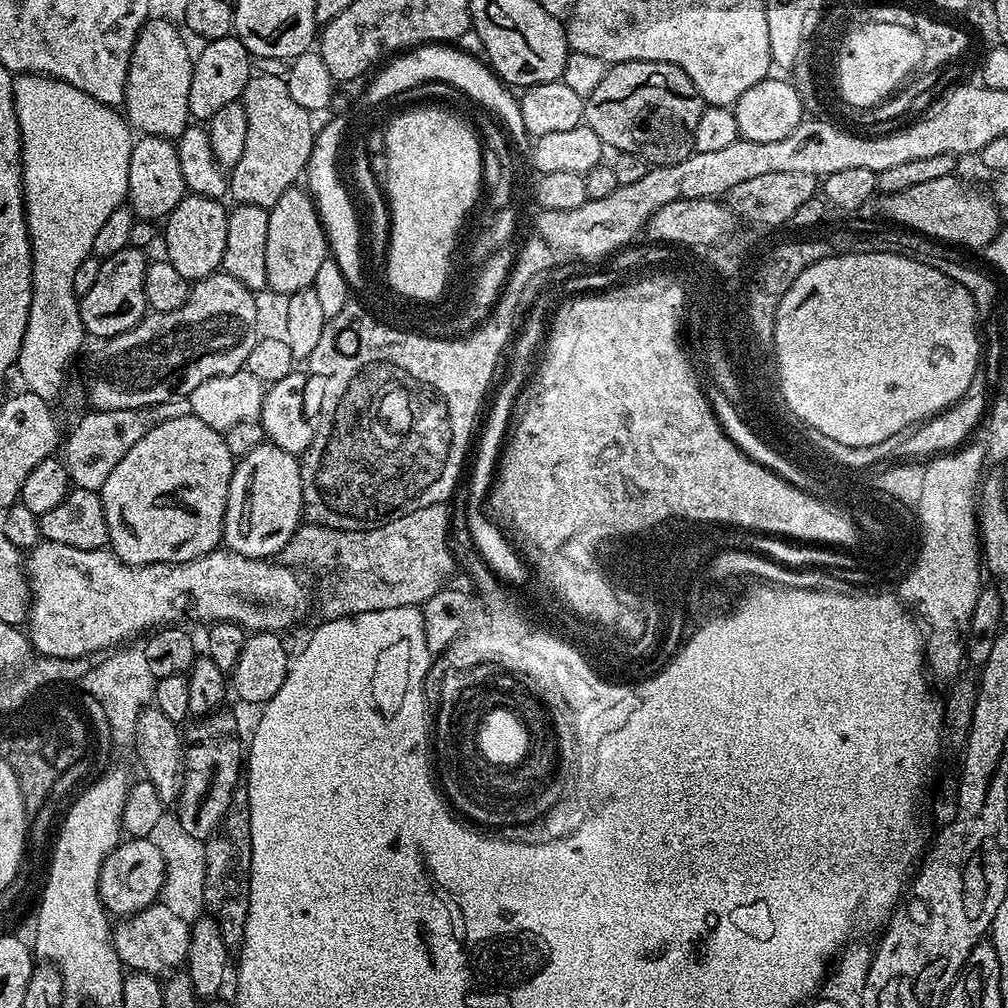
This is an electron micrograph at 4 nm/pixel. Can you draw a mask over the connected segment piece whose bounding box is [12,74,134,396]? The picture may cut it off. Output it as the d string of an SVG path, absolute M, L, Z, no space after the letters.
M20 74L12 81L12 105L16 111L16 121L20 127L20 153L22 154L22 170L24 171L24 212L28 215L28 237L32 239L32 305L30 306L30 318L26 324L24 345L20 348L20 356L14 365L15 371L20 371L20 380L27 391L41 396L44 391L59 391L63 393L64 367L76 356L76 351L86 341L84 323L80 317L80 301L74 290L74 273L78 266L82 266L84 260L93 255L92 247L94 238L106 223L106 218L114 210L125 203L128 195L128 175L130 174L130 154L134 143L134 132L127 119L115 107L98 102L98 98L92 98L86 94L86 90L78 90L78 86L70 86L70 82L62 82L53 76L39 74Z

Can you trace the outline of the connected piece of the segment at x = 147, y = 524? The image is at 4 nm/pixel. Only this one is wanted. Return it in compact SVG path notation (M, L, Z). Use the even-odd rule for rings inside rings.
M190 415L186 418L170 418L169 420L153 423L149 427L148 432L142 434L142 438L138 438L134 442L134 446L130 446L130 450L126 450L126 454L122 457L122 462L118 462L118 466L114 466L114 471L111 472L110 478L106 478L106 482L99 490L100 501L106 510L108 544L111 551L115 552L118 559L130 566L142 566L143 564L185 564L191 560L202 558L207 552L217 551L221 547L224 538L226 498L228 497L228 487L230 486L233 467L234 457L227 446L225 437L221 433L215 432L210 426L206 426L206 422L202 422L197 416Z

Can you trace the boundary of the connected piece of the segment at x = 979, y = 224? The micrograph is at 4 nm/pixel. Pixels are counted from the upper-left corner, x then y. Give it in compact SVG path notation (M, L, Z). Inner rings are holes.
M953 174L934 178L934 182L918 182L918 186L910 186L901 192L881 195L880 212L886 219L893 220L893 225L933 241L945 240L948 244L983 250L1000 233L1000 210L989 193L987 196L982 189L963 184L958 177Z

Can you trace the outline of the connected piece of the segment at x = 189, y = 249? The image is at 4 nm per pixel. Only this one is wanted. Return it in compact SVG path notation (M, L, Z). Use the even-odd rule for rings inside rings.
M188 194L185 195L182 202L178 202L178 206L174 206L172 213L163 221L165 252L163 252L163 255L168 263L174 266L174 270L178 270L178 274L182 274L184 280L189 282L205 280L207 276L212 275L223 265L229 209L223 208L222 205L223 203L220 200L215 200L209 196Z

